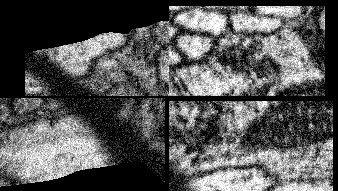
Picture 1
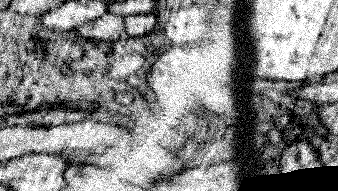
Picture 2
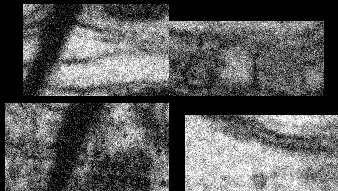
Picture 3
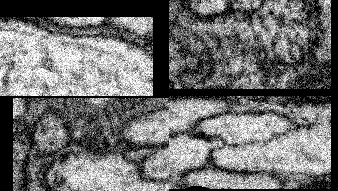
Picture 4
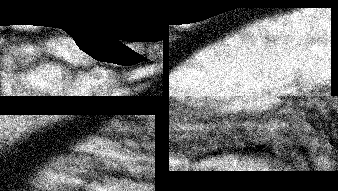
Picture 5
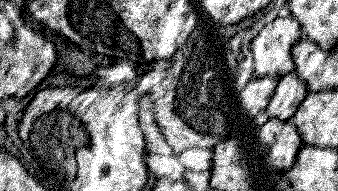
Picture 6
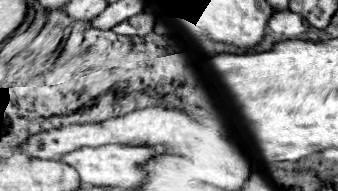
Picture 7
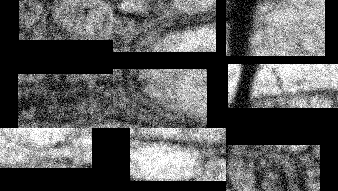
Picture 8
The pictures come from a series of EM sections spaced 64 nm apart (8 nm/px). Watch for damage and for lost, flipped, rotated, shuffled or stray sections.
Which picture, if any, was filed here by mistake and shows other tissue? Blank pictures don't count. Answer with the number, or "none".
6

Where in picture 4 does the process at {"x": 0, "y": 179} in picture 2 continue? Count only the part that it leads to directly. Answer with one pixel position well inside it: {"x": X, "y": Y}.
{"x": 237, "y": 129}

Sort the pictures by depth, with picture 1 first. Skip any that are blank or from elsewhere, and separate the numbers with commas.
1, 3, 4, 8, 5, 7, 2

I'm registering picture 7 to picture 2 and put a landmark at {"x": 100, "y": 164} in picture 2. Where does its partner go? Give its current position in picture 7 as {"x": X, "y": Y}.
{"x": 172, "y": 154}

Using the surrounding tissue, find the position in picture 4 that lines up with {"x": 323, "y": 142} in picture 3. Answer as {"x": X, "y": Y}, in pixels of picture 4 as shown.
{"x": 100, "y": 29}

